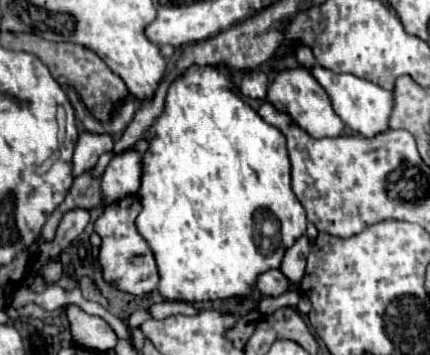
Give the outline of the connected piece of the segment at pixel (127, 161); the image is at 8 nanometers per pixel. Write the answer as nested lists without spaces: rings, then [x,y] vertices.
[[[127,150],[115,156],[103,172],[103,196],[105,202],[121,200],[123,196],[137,194],[143,174],[143,154],[137,150]]]

